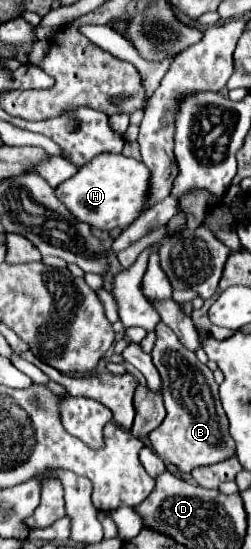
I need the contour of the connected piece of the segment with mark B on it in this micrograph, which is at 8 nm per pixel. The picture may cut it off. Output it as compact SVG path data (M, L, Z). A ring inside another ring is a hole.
M162 322L154 332L156 342L150 356L162 376L162 396L168 414L160 428L148 436L152 450L182 472L192 472L198 466L210 466L234 456L234 440L228 432L228 418L222 408L212 370L200 364L196 354L178 342L174 332L162 332Z

